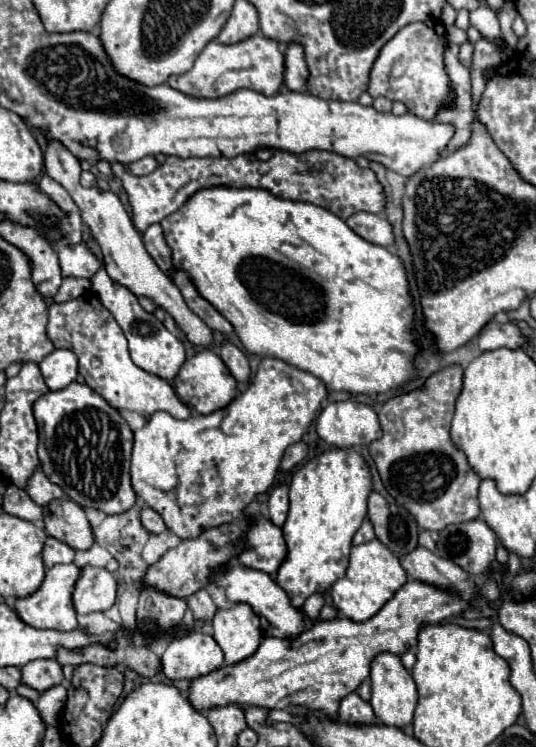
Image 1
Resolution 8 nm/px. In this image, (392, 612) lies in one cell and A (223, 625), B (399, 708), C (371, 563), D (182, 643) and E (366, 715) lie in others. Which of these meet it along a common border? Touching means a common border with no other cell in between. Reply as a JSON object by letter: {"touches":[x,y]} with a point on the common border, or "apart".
{"A":{"touches":[248,657]},"B":{"touches":[377,654]},"C":{"touches":[379,610]},"D":{"touches":[208,673]},"E":{"touches":[341,700]}}

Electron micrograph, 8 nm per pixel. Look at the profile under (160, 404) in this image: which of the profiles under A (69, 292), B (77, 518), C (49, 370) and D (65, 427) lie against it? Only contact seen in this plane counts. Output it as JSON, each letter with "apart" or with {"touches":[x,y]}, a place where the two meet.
{"A":{"touches":[70,299]},"B":"apart","C":{"touches":[74,354]},"D":{"touches":[101,396]}}

